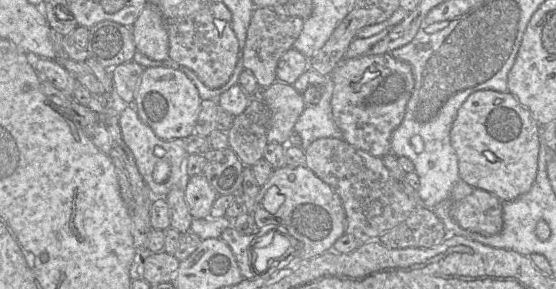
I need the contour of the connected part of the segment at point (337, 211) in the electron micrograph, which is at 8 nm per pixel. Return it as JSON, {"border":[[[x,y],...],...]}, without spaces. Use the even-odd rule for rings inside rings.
{"border":[[[285,165],[274,169],[269,180],[259,190],[252,215],[257,229],[279,231],[284,233],[291,241],[291,250],[287,249],[285,254],[288,252],[289,254],[282,261],[288,263],[287,266],[290,269],[294,269],[303,261],[319,256],[327,251],[333,251],[334,243],[346,230],[346,216],[341,199],[328,184],[318,178],[306,166],[289,167]]]}

